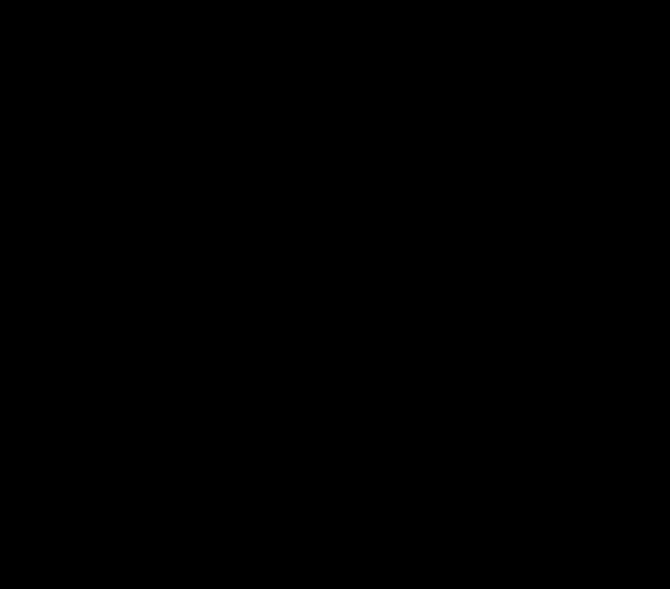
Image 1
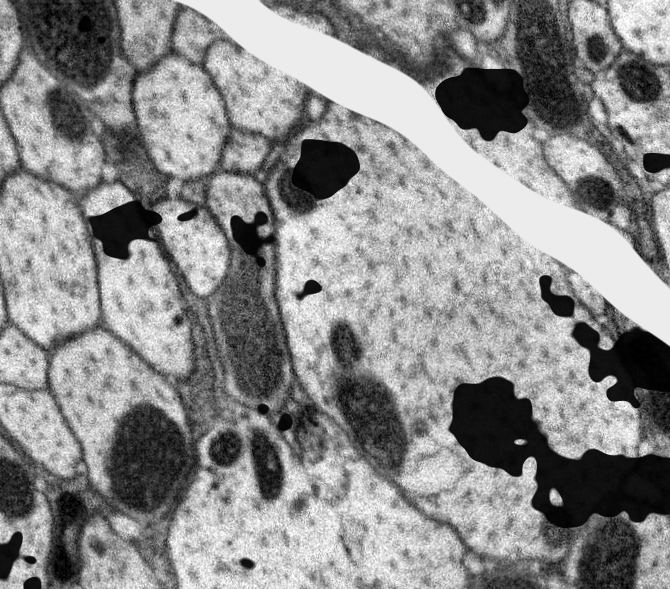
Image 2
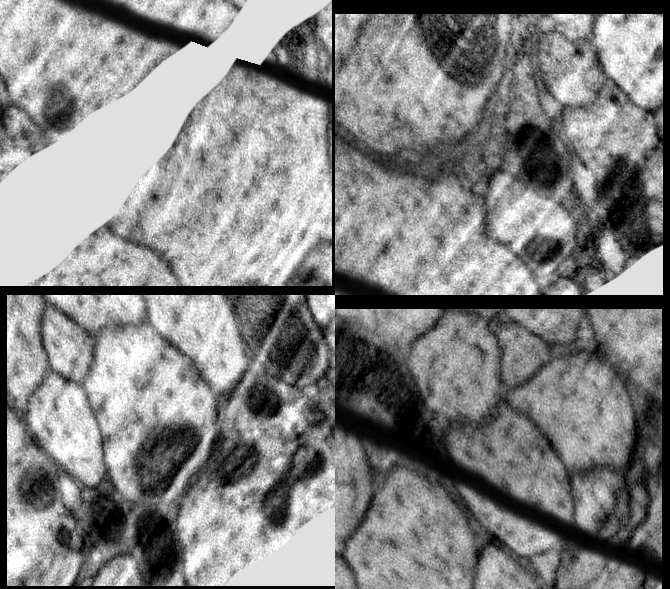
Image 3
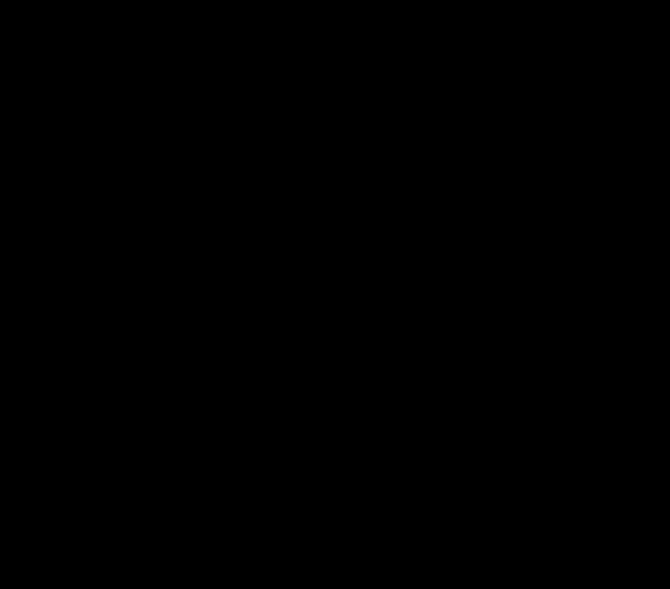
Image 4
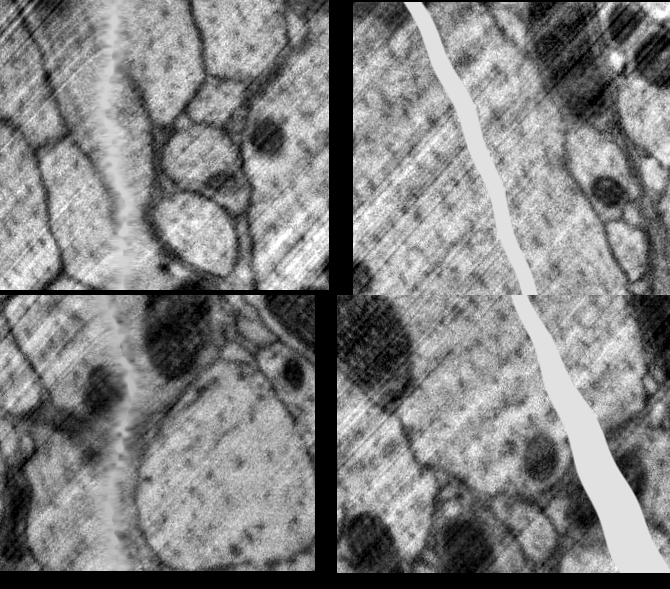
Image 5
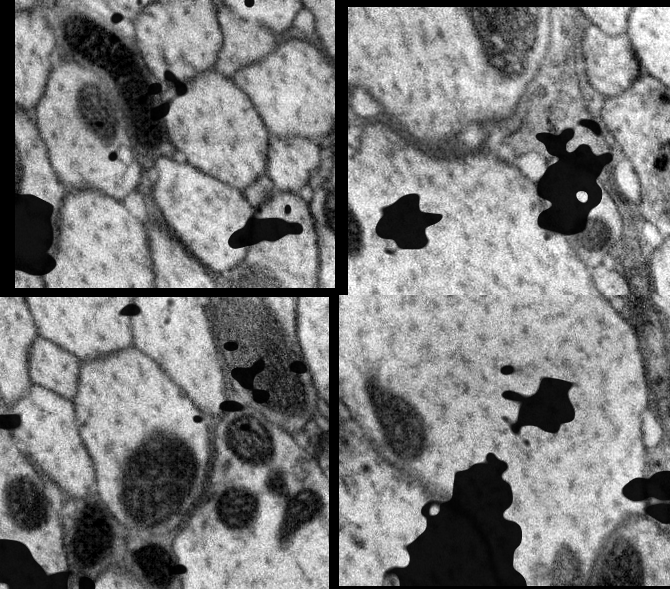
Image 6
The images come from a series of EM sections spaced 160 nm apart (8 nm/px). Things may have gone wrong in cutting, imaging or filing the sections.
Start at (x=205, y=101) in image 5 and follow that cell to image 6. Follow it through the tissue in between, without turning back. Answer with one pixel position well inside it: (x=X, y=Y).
(x=291, y=159)

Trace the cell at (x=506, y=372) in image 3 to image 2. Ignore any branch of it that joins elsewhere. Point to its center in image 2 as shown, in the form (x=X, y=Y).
(x=195, y=35)

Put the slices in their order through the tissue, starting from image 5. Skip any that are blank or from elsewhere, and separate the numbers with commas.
5, 2, 6, 3

